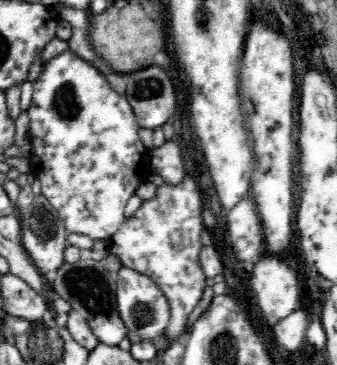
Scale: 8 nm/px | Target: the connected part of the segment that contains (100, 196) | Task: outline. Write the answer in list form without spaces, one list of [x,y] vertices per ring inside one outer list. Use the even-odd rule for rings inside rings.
[[[71,50],[53,57],[42,67],[33,83],[32,101],[27,110],[28,136],[33,145],[29,175],[40,183],[42,194],[57,212],[68,234],[85,234],[93,240],[109,241],[126,221],[128,200],[136,195],[140,186],[149,183],[148,176],[151,174],[149,152],[137,133],[139,124],[135,122],[136,115],[133,116],[126,97],[119,96],[104,75]]]

